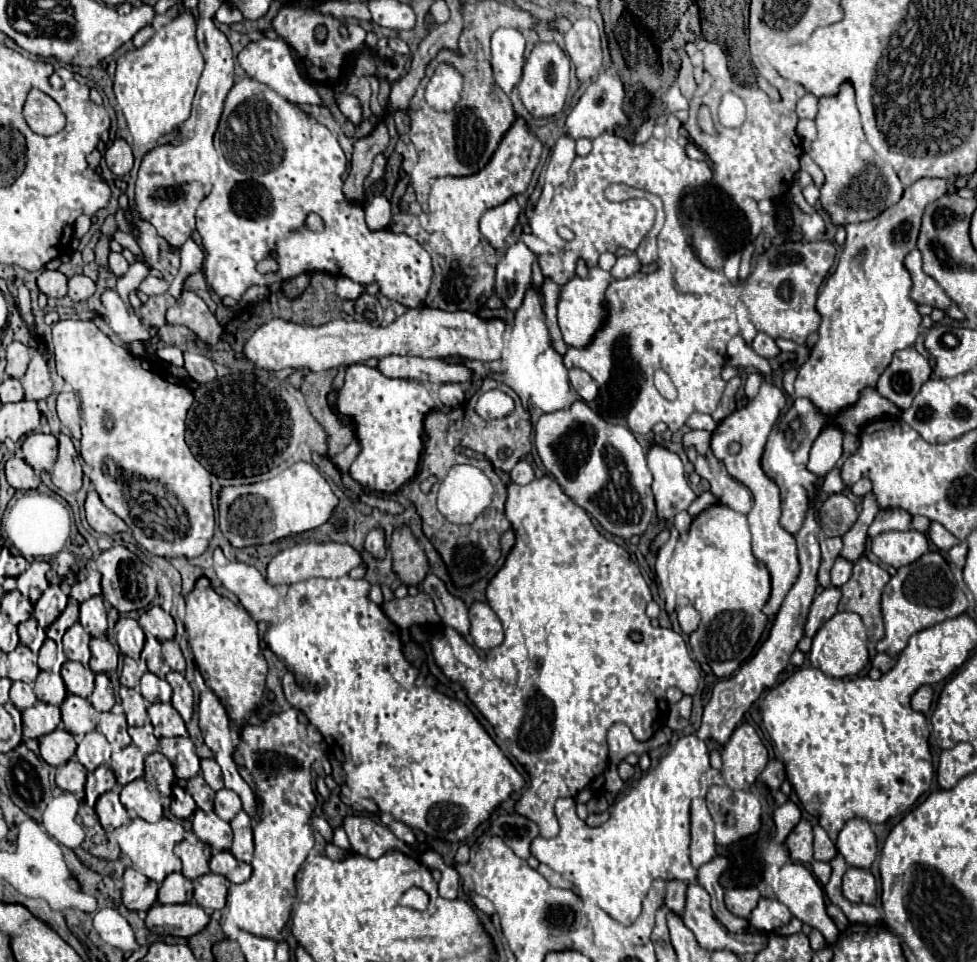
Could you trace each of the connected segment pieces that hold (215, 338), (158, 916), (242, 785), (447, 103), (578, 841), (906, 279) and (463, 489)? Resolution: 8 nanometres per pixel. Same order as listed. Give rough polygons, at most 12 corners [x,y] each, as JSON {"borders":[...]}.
{"borders":[[[184,289],[166,321],[188,327],[206,345],[224,333],[208,305]],[[194,903],[152,905],[146,927],[192,937],[210,921]],[[212,691],[200,697],[200,731],[226,789],[256,815],[258,801],[234,761],[230,719]],[[440,63],[426,85],[426,103],[450,111],[460,101],[462,75]],[[680,737],[600,827],[573,798],[532,855],[632,925],[654,881],[696,881],[690,797],[724,785]],[[946,179],[858,223],[858,327],[820,331],[794,383],[828,419],[914,345],[904,257]],[[454,465],[438,491],[450,523],[472,523],[492,501],[490,479]]]}

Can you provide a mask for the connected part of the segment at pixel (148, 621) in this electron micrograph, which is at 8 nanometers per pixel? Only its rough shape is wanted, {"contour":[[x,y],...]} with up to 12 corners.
{"contour":[[152,607],[138,619],[146,635],[158,641],[174,639],[170,613]]}

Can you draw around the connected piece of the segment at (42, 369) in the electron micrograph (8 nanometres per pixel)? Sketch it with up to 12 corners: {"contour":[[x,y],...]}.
{"contour":[[40,347],[20,381],[26,399],[40,401],[52,393],[48,363]]}

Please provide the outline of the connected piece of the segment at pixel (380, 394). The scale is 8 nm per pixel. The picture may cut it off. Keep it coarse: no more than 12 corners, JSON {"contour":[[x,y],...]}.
{"contour":[[346,369],[336,409],[356,419],[350,467],[368,489],[394,493],[416,475],[422,383]]}

